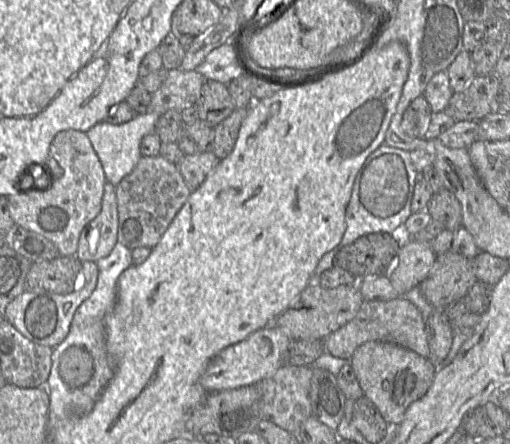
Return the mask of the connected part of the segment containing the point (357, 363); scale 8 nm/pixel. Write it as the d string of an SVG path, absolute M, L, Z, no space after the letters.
M368 341L358 346L349 359L349 364L363 396L376 406L383 419L392 427L397 427L409 405L427 392L439 368L429 358L393 343L381 341Z

